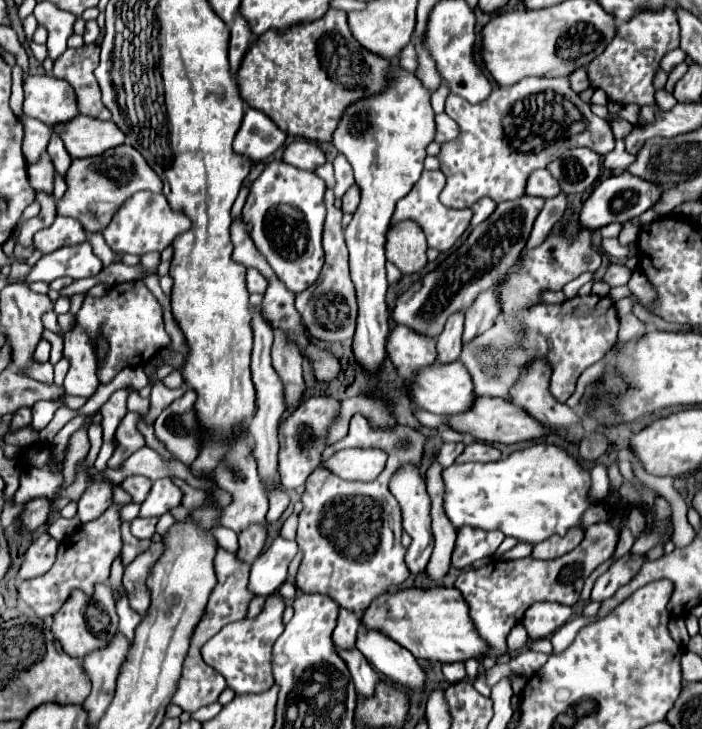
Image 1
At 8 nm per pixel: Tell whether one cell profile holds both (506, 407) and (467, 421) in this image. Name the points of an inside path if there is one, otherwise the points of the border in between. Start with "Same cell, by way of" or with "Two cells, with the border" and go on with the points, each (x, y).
Same cell, by way of (488, 426)

